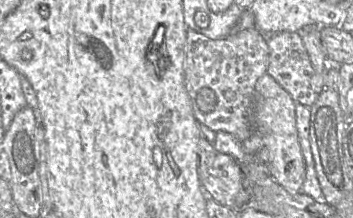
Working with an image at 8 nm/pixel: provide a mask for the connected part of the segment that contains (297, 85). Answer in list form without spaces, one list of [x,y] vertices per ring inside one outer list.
[[[278,32],[267,36],[267,72],[290,94],[296,103],[311,107],[324,88],[324,77],[313,66],[300,32]]]

